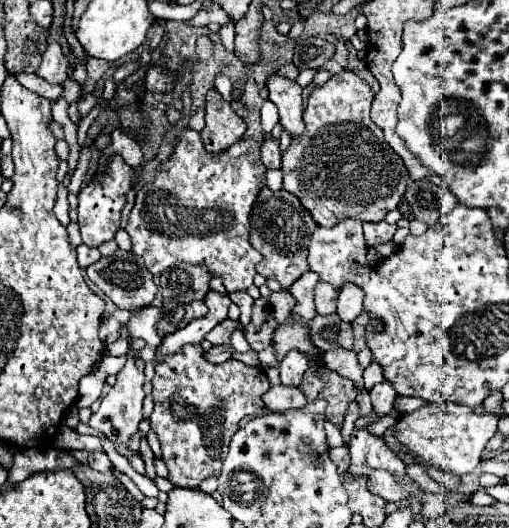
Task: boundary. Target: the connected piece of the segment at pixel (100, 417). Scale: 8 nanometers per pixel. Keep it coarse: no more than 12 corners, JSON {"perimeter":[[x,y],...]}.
{"perimeter":[[127,353],[89,427],[127,445],[143,419],[145,375]]}

